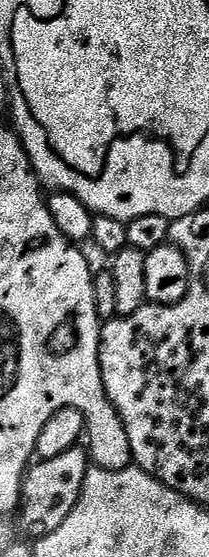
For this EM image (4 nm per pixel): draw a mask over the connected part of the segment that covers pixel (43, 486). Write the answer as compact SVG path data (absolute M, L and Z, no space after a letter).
M81 446L68 449L68 453L60 457L35 462L27 470L26 477L22 480L20 516L22 515L22 527L31 535L31 540L42 539L48 533L60 529L60 525L64 525L68 513L72 513L76 505L87 470L88 456Z

